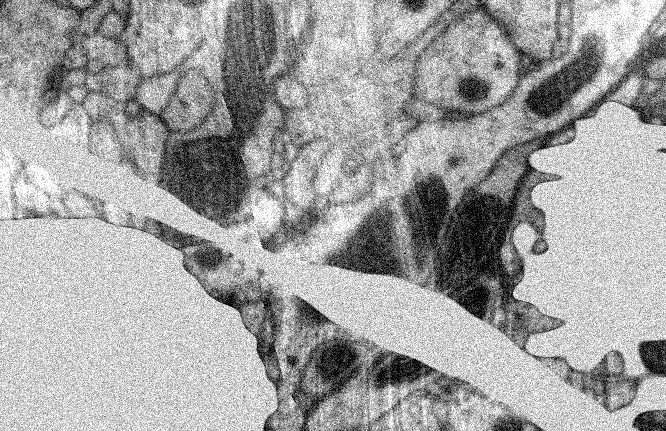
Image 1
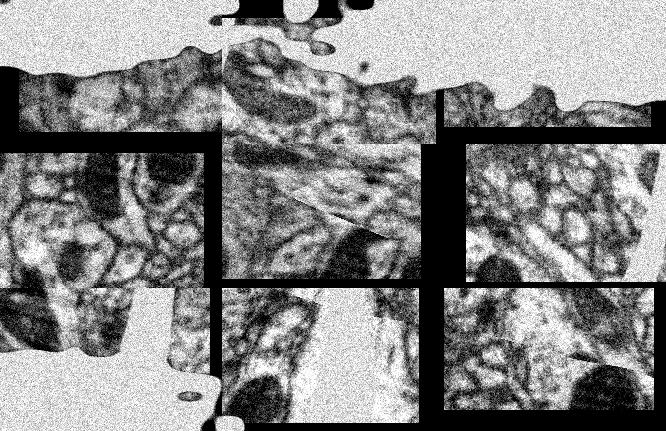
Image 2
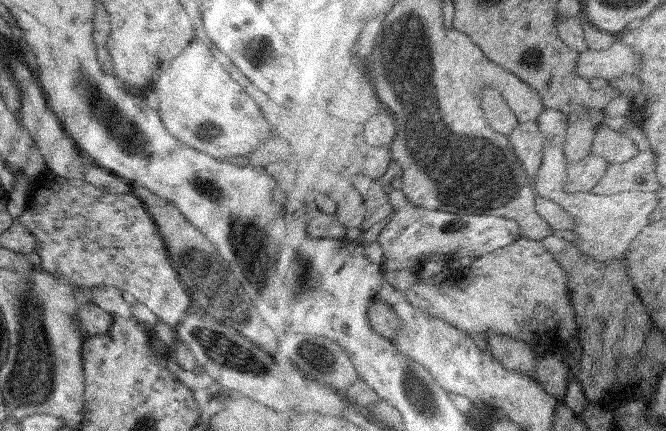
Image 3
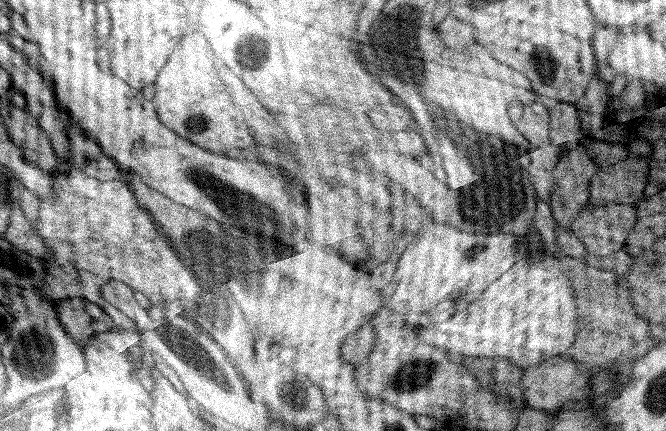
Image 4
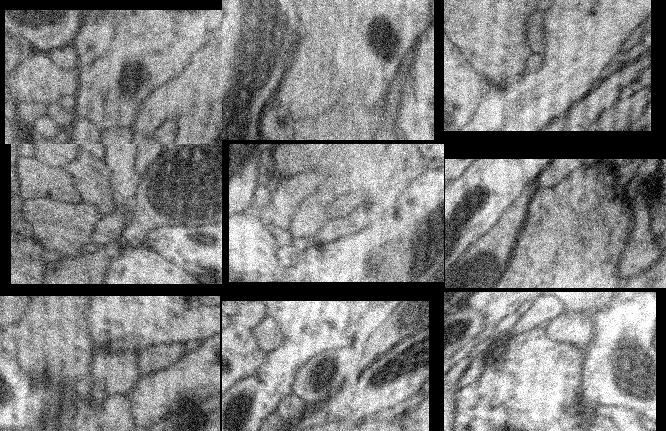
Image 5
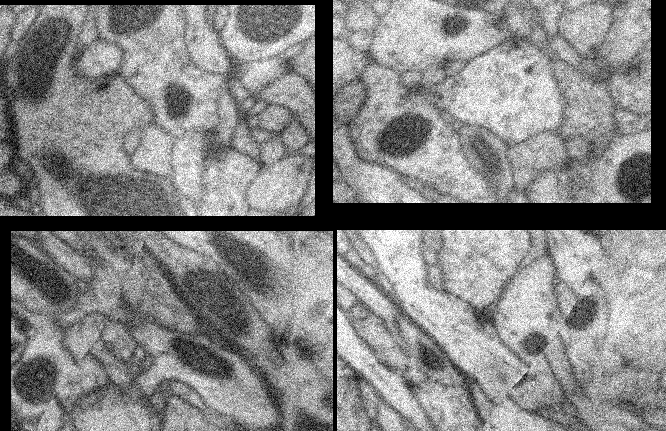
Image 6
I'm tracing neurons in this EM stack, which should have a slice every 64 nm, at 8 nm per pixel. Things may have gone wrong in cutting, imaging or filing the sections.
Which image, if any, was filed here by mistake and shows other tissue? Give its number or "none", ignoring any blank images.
2

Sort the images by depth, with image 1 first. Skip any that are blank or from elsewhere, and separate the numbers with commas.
1, 3, 5, 4, 6

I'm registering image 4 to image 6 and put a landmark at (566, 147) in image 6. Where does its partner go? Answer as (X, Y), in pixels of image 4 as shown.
(588, 365)

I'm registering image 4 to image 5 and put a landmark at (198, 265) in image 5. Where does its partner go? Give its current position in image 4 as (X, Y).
(473, 282)

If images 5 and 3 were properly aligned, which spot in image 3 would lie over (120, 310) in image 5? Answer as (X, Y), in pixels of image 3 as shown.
(543, 296)

